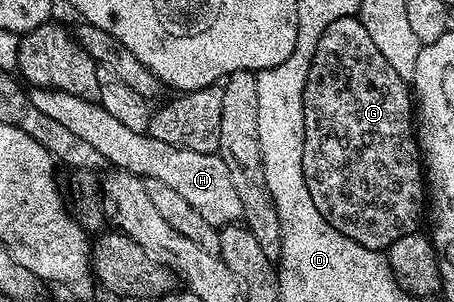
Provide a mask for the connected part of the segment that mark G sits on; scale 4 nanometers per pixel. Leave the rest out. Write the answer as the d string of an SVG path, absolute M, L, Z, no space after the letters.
M359 16L334 19L334 23L330 23L330 27L326 27L326 31L322 31L322 35L316 38L314 59L310 63L310 75L306 75L306 87L302 94L300 171L308 188L308 197L314 203L316 211L324 216L330 227L354 239L354 243L362 247L386 251L394 242L402 239L402 235L410 235L421 228L420 216L423 213L425 216L426 213L426 173L422 168L422 149L414 132L414 97L410 92L409 82L404 81L402 75L398 75L398 71L390 67L390 63L386 63L382 51L378 51L378 46L375 45L374 39L370 39L366 27L362 27Z

